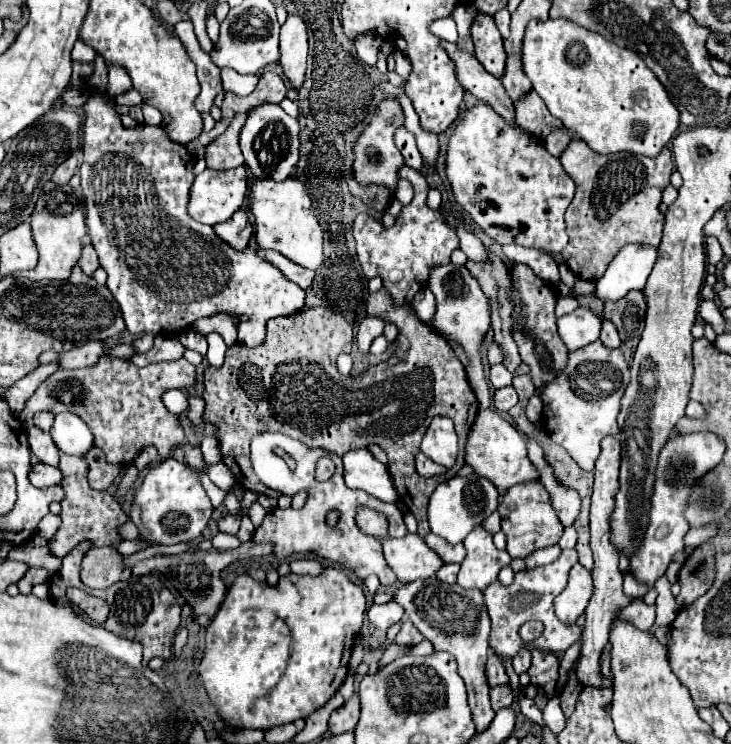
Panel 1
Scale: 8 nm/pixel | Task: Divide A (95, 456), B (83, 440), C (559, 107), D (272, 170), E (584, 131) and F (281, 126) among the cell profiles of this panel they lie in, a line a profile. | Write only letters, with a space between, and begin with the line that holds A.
A
B
C E
D F

